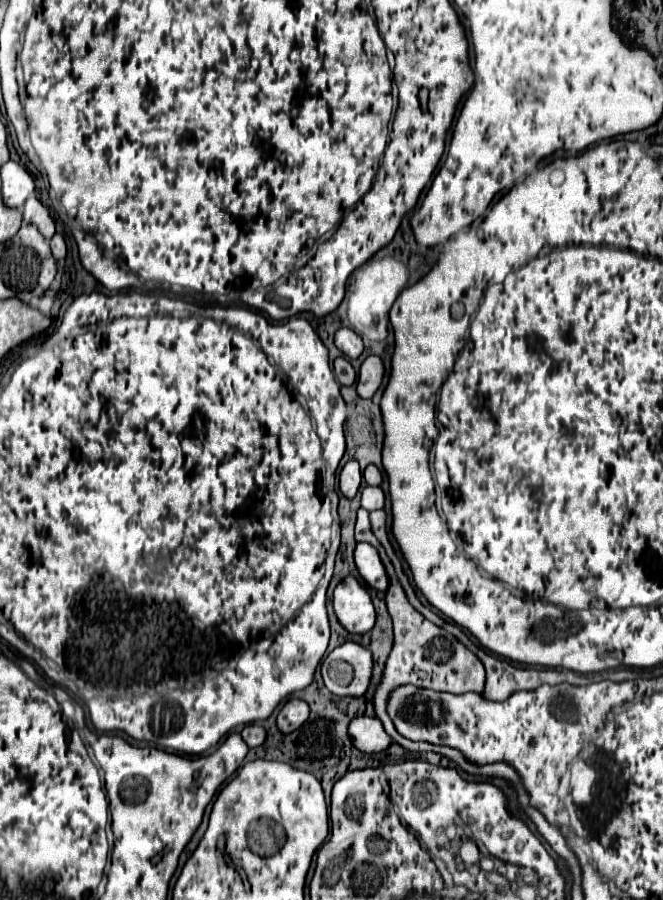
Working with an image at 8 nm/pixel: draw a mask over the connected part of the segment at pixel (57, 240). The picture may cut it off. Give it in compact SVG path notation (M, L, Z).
M54 235L54 239L50 241L50 249L54 253L56 259L64 259L66 257L66 243L64 243L64 237L62 235Z

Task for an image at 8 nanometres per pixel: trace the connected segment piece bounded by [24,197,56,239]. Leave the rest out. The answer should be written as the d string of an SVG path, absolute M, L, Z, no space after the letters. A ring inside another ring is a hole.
M28 197L26 205L24 205L24 221L32 223L38 227L38 231L46 237L52 239L54 235L54 219L50 217L50 211L36 199L36 197Z

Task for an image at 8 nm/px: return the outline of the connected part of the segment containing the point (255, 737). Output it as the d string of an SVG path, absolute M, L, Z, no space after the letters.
M246 725L242 729L242 737L244 737L244 741L246 741L248 747L258 747L258 745L264 743L266 731L260 725Z

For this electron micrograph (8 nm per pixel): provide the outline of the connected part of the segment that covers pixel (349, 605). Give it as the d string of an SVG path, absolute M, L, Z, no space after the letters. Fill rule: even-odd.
M352 575L334 589L334 611L348 633L366 633L376 623L376 611L368 589Z

